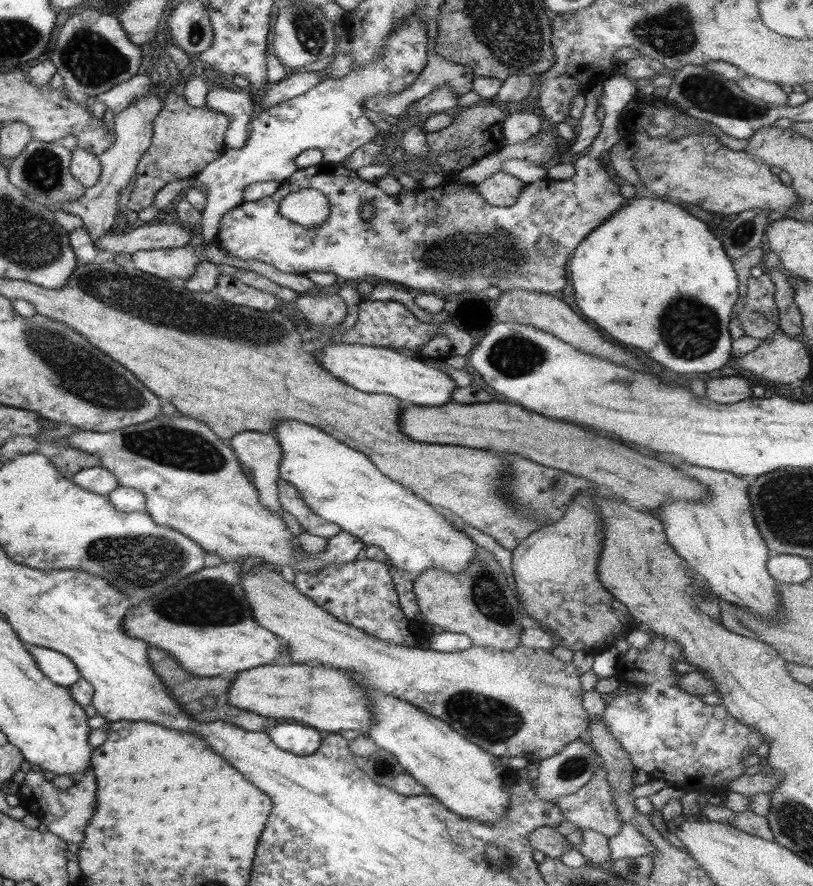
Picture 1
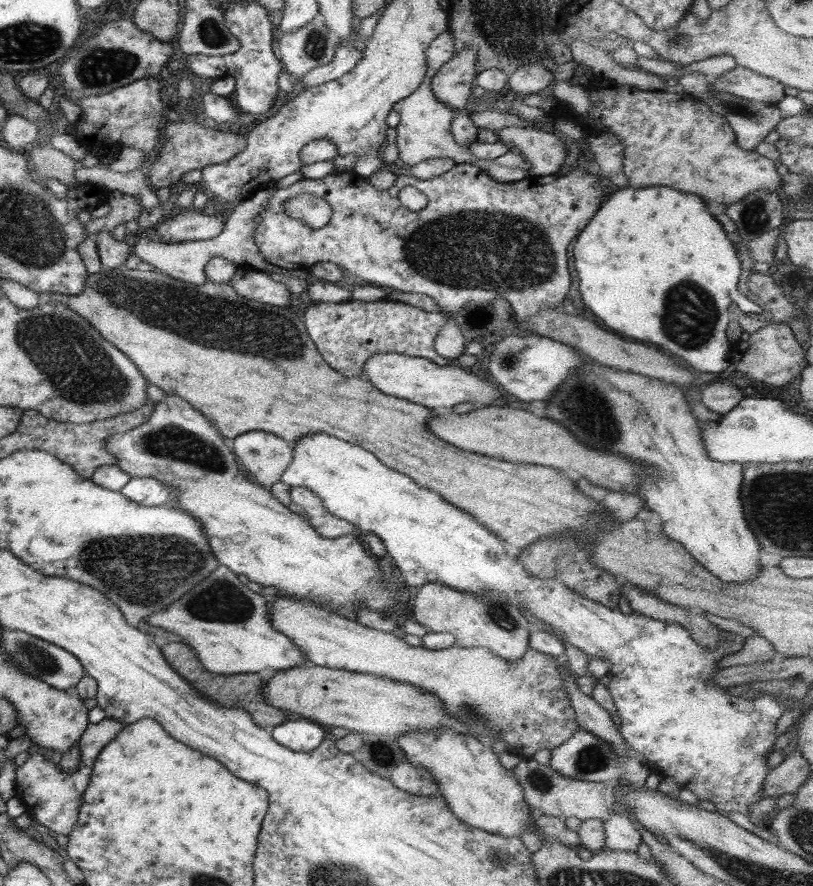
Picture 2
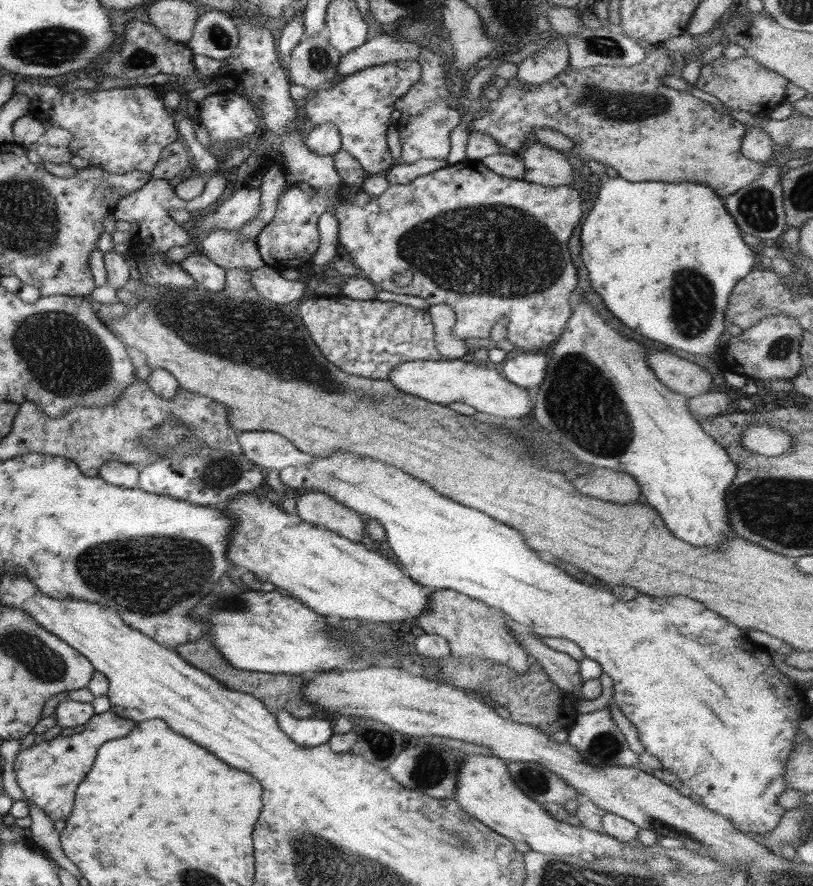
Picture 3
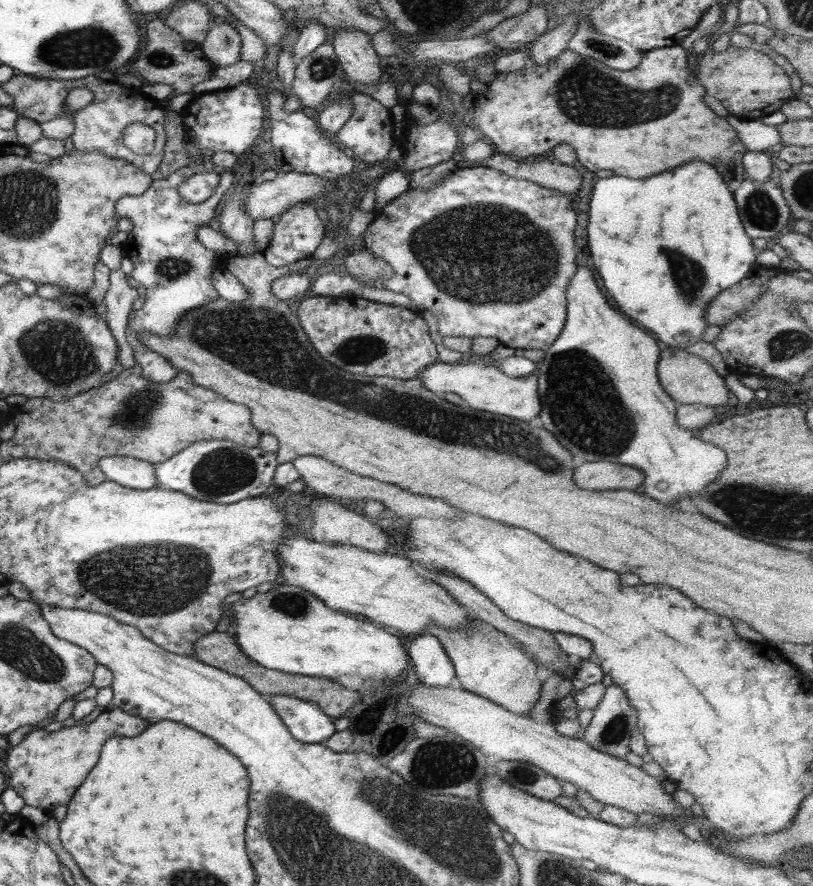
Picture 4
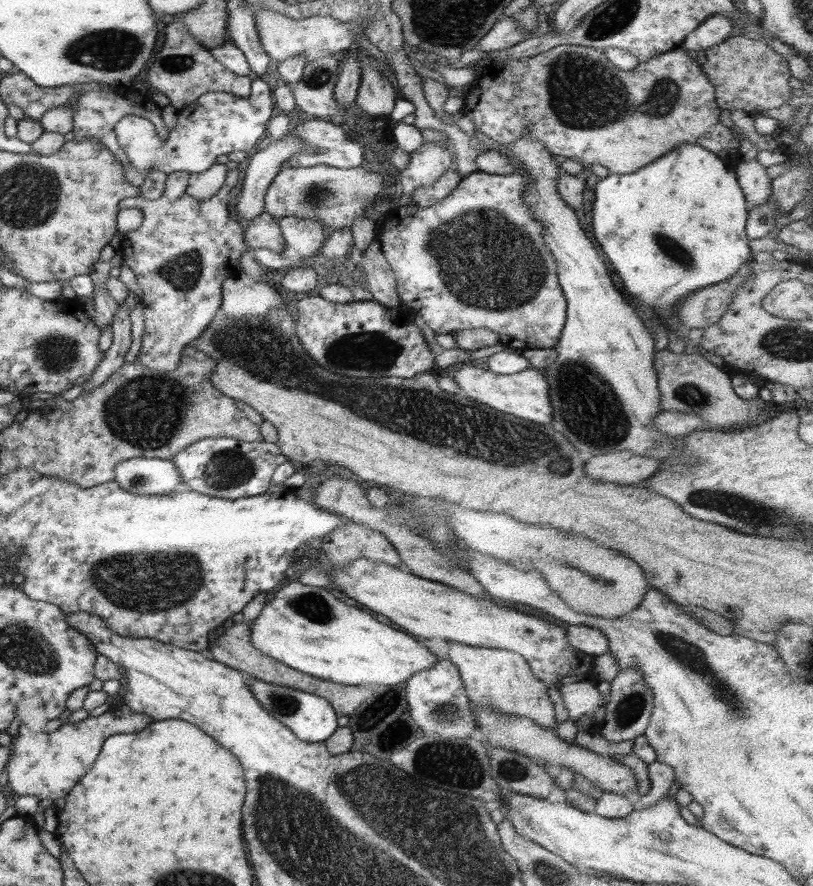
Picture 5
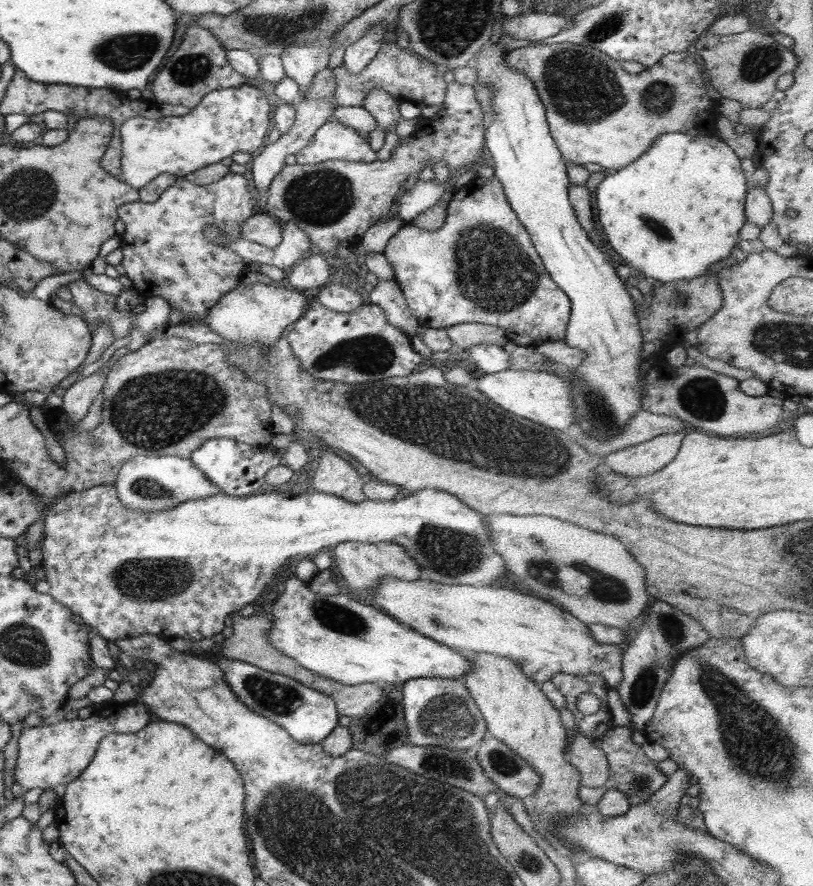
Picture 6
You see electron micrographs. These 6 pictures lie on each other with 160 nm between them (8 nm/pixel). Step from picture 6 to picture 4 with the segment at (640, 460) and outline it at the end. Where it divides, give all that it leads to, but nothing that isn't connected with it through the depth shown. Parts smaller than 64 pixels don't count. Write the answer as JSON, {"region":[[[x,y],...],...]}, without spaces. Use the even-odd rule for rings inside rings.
{"region":[[[605,461],[578,462],[573,470],[574,483],[584,490],[640,490],[644,478],[634,466]]]}

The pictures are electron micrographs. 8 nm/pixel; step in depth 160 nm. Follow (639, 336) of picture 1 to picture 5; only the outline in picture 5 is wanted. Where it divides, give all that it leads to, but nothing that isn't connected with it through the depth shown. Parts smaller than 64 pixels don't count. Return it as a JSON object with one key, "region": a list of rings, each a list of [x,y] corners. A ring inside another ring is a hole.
{"region":[[[683,142],[678,148],[670,151],[670,154],[661,156],[644,166],[642,170],[634,172],[634,174],[610,174],[601,179],[595,187],[595,199],[592,210],[592,228],[594,230],[594,238],[596,242],[600,244],[602,252],[606,254],[608,262],[612,264],[612,270],[618,274],[618,278],[622,280],[622,286],[624,290],[637,298],[637,308],[644,308],[651,312],[651,314],[657,314],[666,318],[667,324],[672,327],[671,331],[666,331],[666,336],[669,338],[669,345],[667,346],[672,352],[676,354],[684,353],[686,345],[684,341],[676,333],[675,326],[680,325],[681,322],[675,318],[675,310],[677,310],[677,304],[690,296],[693,292],[696,292],[699,288],[710,286],[711,284],[718,284],[724,282],[729,278],[732,278],[734,274],[738,272],[738,269],[745,262],[749,262],[752,257],[752,253],[749,248],[749,240],[747,232],[745,231],[747,225],[748,216],[748,202],[745,198],[745,194],[738,184],[738,179],[735,173],[734,166],[728,166],[726,161],[722,160],[719,156],[716,156],[711,150],[698,146],[696,144],[690,144],[689,142]]]}

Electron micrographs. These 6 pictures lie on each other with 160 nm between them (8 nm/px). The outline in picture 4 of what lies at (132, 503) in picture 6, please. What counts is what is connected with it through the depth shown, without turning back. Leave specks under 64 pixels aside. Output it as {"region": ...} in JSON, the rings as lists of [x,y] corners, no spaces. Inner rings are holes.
{"region":[[[105,457],[98,462],[98,468],[105,480],[116,482],[119,486],[134,490],[148,490],[158,487],[158,481],[156,481],[156,475],[154,475],[156,466],[150,462],[131,457]]]}

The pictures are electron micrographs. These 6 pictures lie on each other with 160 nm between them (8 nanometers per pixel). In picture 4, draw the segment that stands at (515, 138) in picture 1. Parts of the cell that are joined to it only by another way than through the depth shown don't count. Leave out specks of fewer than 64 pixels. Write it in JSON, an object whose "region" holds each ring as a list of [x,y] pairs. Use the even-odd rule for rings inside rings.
{"region":[[[494,151],[489,158],[482,161],[461,159],[457,162],[458,167],[473,167],[476,165],[497,169],[512,178],[529,180],[540,186],[558,190],[558,192],[567,196],[572,196],[572,194],[578,192],[583,179],[582,175],[573,166],[558,163],[556,160],[516,161],[506,156],[506,154],[499,154],[497,151]]]}

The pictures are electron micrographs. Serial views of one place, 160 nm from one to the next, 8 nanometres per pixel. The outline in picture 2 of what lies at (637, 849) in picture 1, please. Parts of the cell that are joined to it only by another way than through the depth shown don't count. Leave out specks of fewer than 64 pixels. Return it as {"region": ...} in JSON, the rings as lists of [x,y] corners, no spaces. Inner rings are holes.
{"region":[[[611,812],[604,822],[605,849],[637,852],[641,834],[635,829],[629,817]]]}

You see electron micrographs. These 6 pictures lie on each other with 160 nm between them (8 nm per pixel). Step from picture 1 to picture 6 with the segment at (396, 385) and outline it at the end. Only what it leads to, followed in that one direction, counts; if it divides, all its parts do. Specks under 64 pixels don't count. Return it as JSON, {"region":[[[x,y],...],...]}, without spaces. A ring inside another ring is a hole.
{"region":[[[508,369],[494,374],[476,374],[476,390],[483,392],[492,402],[504,410],[522,418],[540,422],[556,430],[568,430],[572,424],[571,388],[569,379],[546,371]]]}

